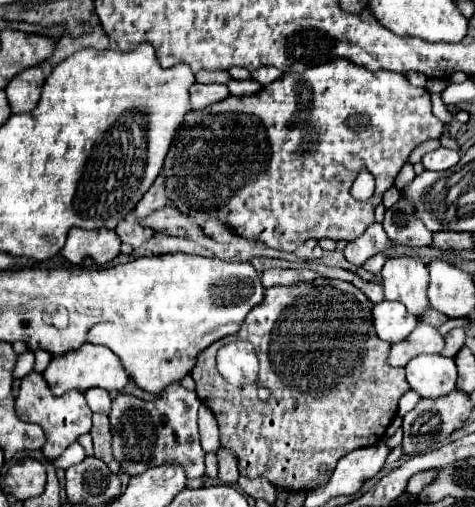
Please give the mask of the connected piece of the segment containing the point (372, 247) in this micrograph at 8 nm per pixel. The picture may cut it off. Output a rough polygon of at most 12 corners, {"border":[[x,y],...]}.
{"border":[[382,224],[348,242],[344,258],[362,266],[374,254],[398,258]]}

